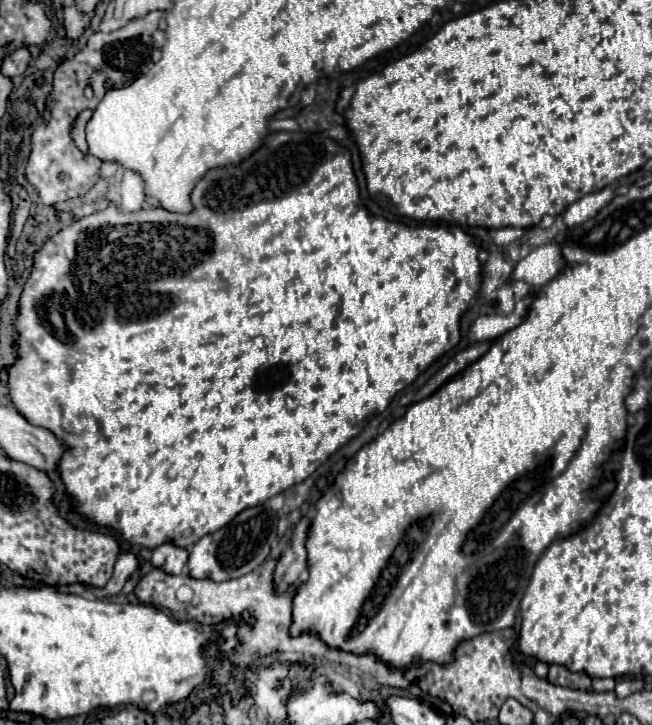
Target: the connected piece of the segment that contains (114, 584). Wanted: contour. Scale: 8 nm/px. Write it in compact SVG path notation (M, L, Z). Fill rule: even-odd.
M121 553L119 559L117 559L117 563L115 563L115 571L113 571L113 577L109 579L109 583L105 587L101 587L101 589L93 587L91 591L95 593L95 597L117 595L123 589L123 585L129 579L129 575L137 571L137 567L139 567L137 555L133 555L133 553Z

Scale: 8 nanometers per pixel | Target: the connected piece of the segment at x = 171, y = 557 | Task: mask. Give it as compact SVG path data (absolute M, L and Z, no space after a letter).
M163 543L153 551L153 557L151 557L151 563L155 567L161 567L171 575L181 575L187 561L189 561L189 551L183 547L177 547L175 543Z

